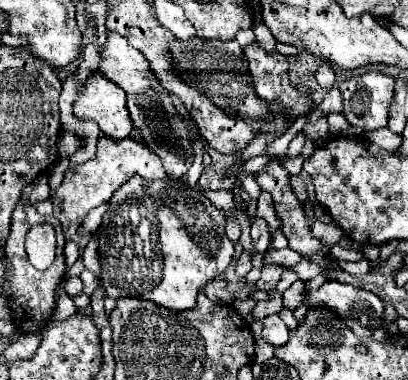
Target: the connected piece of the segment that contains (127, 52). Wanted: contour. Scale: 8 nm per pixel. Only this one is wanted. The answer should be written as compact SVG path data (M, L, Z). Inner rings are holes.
M107 32L107 42L101 50L99 72L127 92L127 110L131 114L131 120L143 142L163 160L165 172L169 172L169 176L173 178L185 176L185 172L193 164L191 136L187 136L187 128L179 118L179 112L171 104L167 90L153 76L145 56L141 56L141 52L131 48L123 36L117 36L115 32Z

